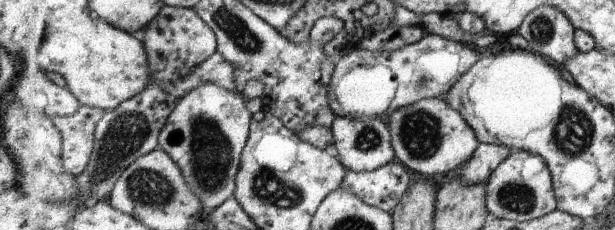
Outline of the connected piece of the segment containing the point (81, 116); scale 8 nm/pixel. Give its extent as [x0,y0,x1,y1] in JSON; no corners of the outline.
[53,105,106,175]

